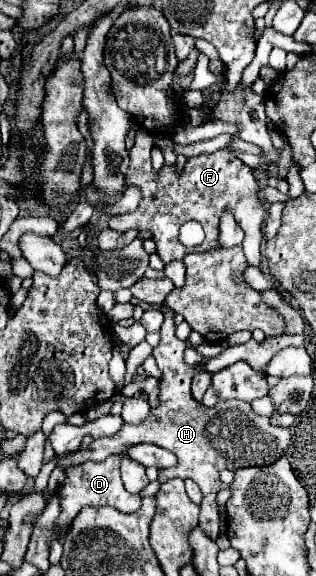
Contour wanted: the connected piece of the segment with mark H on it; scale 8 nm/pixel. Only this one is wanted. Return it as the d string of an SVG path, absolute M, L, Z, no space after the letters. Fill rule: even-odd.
M162 303L164 313L164 325L162 325L162 339L158 347L152 349L152 355L158 357L156 365L162 371L160 381L160 405L150 411L150 415L138 423L138 425L122 425L122 429L112 437L98 437L90 443L88 449L78 449L74 453L56 457L56 467L72 467L82 465L86 461L104 461L108 455L124 455L126 447L134 443L152 443L160 445L168 451L172 451L178 459L176 467L160 469L158 481L164 483L168 479L180 477L180 479L192 479L198 483L202 491L202 507L200 507L200 527L210 535L210 539L216 539L220 533L219 508L216 505L216 493L220 489L218 473L222 469L236 471L238 467L264 467L274 461L278 461L290 443L290 429L278 427L270 423L270 417L256 415L246 401L230 401L226 411L208 409L202 403L198 403L190 395L190 381L194 377L194 369L184 363L184 349L186 343L176 339L174 335L174 311ZM214 423L214 425L212 425Z

